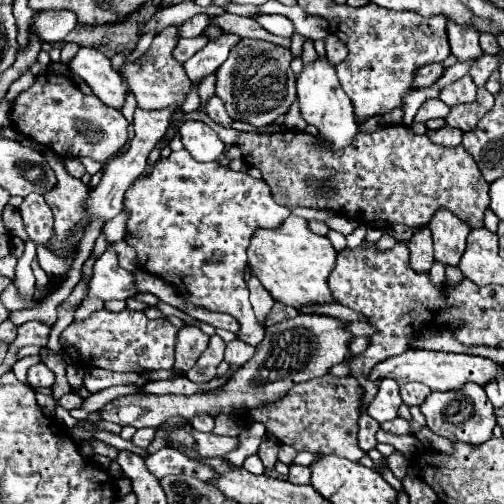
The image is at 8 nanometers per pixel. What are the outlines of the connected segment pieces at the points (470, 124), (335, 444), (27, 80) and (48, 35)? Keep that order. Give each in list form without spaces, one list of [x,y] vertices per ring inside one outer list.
[[[479,87],[477,99],[473,103],[463,103],[463,105],[451,107],[451,113],[445,117],[445,121],[451,127],[459,127],[463,131],[473,131],[477,127],[477,123],[481,121],[481,117],[491,107],[493,107],[493,95],[485,87]]]
[[[323,375],[319,379],[299,383],[289,391],[289,395],[285,395],[285,399],[269,403],[265,407],[257,407],[249,411],[249,415],[255,421],[265,423],[267,431],[271,431],[281,443],[291,445],[297,451],[331,453],[337,457],[359,461],[365,455],[365,451],[357,443],[359,407],[361,405],[357,403],[357,383],[353,383],[353,379],[335,379],[331,375]]]
[[[27,72],[21,75],[21,77],[11,85],[11,89],[9,89],[7,95],[5,95],[5,99],[9,101],[9,105],[15,101],[15,97],[17,97],[21,91],[29,89],[29,85],[33,85],[33,81],[35,81],[35,75],[33,75],[33,73]]]
[[[69,9],[61,11],[41,11],[33,17],[31,27],[37,31],[37,35],[47,43],[57,43],[67,37],[67,33],[73,31],[77,23],[77,15]]]

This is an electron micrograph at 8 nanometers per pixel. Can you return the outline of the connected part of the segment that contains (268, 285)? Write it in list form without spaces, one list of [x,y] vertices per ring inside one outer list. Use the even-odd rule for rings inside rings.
[[[289,215],[285,223],[277,229],[257,229],[251,237],[247,249],[247,267],[271,297],[283,305],[301,307],[305,303],[331,303],[331,291],[327,277],[333,271],[337,251],[333,249],[327,237],[315,235],[307,221],[295,215]]]

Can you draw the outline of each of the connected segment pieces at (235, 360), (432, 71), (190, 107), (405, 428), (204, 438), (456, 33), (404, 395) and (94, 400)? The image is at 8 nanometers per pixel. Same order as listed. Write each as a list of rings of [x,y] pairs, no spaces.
[[[233,339],[227,343],[227,349],[224,352],[224,361],[227,361],[229,365],[243,365],[247,363],[251,357],[253,357],[253,351],[255,347],[251,347],[249,343],[241,341],[241,339]]]
[[[429,63],[417,71],[417,87],[431,87],[443,77],[443,63]]]
[[[193,83],[193,89],[189,92],[189,95],[187,96],[187,101],[183,104],[183,107],[180,108],[180,110],[183,113],[190,113],[192,111],[196,111],[199,108],[199,95],[197,93],[197,87],[199,83]]]
[[[397,417],[397,419],[389,421],[389,423],[383,423],[381,429],[387,431],[387,433],[393,433],[393,435],[405,435],[405,433],[411,433],[409,423],[407,423],[405,419],[401,419],[401,417]]]
[[[199,433],[197,435],[197,453],[205,457],[223,457],[231,453],[233,449],[239,447],[239,437],[227,437],[227,435],[217,435],[217,433]]]
[[[447,19],[447,35],[451,53],[457,57],[457,61],[477,59],[483,53],[479,47],[479,33],[473,25],[457,25],[455,21]]]
[[[421,383],[401,385],[401,399],[405,405],[421,405],[429,393],[431,393],[431,389]]]
[[[131,383],[129,385],[117,385],[117,387],[111,387],[111,389],[105,389],[105,391],[99,391],[99,393],[89,395],[87,399],[83,399],[83,405],[81,407],[71,409],[69,413],[75,419],[85,419],[87,415],[91,415],[95,411],[101,411],[115,397],[121,397],[121,395],[127,395],[127,393],[141,393],[141,391],[143,391],[141,385],[131,385]]]

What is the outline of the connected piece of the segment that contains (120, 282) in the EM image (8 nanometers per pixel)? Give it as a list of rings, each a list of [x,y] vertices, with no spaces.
[[[111,247],[95,261],[93,277],[89,281],[89,287],[85,291],[83,299],[129,299],[137,293],[137,287],[133,287],[133,275],[119,267],[117,255]]]

